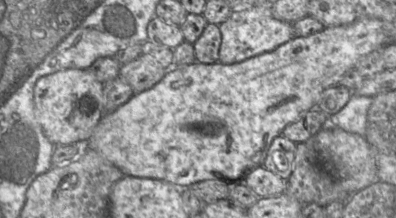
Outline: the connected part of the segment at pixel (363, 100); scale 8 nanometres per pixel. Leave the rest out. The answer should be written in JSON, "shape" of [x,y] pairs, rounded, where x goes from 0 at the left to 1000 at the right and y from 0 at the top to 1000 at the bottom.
{"shape":[[[891,436],[879,472],[831,541],[831,573],[876,606],[919,624],[927,573],[927,509],[942,445]]]}

